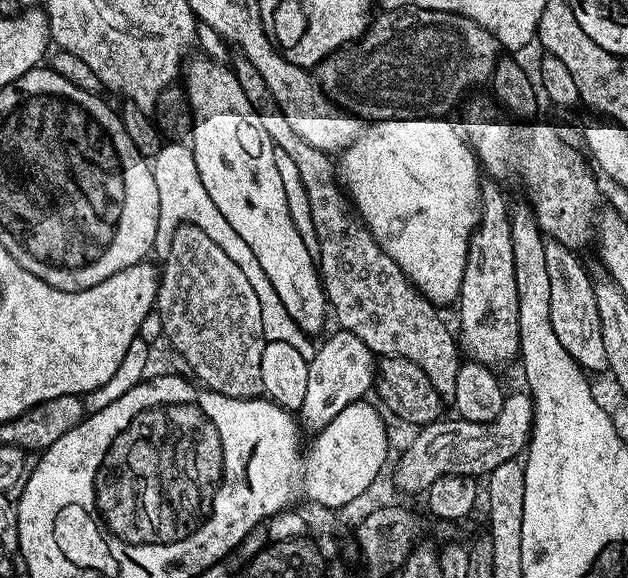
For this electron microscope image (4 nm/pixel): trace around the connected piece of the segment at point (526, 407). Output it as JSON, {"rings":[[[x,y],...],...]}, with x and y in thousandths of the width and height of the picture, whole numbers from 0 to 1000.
{"rings":[[[834,675],[815,680],[811,676],[803,687],[798,715],[777,734],[763,734],[731,723],[720,723],[720,728],[702,723],[693,734],[674,735],[664,747],[669,749],[651,760],[650,777],[640,785],[631,810],[631,841],[639,853],[680,853],[685,839],[697,834],[697,827],[705,824],[771,827],[787,813],[787,806],[799,806],[799,799],[823,794],[839,777],[841,765],[847,760],[847,687]]]}

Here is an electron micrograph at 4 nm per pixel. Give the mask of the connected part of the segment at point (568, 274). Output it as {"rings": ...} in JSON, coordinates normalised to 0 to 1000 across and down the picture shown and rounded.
{"rings":[[[868,413],[869,467],[876,474],[876,557],[889,592],[914,619],[932,645],[968,644],[965,597],[959,592],[959,566],[954,557],[952,529],[947,522],[944,479],[936,479],[930,457],[909,429],[895,426],[895,419]]]}

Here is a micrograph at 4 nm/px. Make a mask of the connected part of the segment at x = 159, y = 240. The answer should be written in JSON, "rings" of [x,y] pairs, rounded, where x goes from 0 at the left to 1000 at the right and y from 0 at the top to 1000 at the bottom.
{"rings":[[[268,246],[260,251],[255,268],[242,277],[242,299],[252,327],[253,388],[244,422],[247,438],[261,443],[271,429],[271,417],[282,389],[299,384],[314,389],[336,412],[363,445],[376,443],[376,412],[373,394],[354,375],[347,356],[328,334],[317,306],[314,280],[306,272],[306,258],[293,246]]]}

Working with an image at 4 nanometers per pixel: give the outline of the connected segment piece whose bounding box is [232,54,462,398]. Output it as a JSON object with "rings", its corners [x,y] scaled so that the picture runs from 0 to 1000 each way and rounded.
{"rings":[[[381,93],[371,99],[369,119],[374,133],[379,135],[381,149],[390,157],[392,170],[398,175],[398,183],[404,185],[404,194],[416,206],[424,232],[430,234],[441,256],[459,265],[481,310],[489,348],[494,353],[495,382],[500,384],[510,490],[516,495],[521,531],[525,535],[527,545],[529,540],[535,545],[538,557],[535,561],[543,569],[557,573],[565,583],[573,585],[600,618],[653,619],[653,626],[659,626],[659,633],[672,633],[672,647],[678,647],[678,654],[685,654],[685,663],[691,668],[691,675],[697,675],[701,685],[718,689],[723,682],[725,654],[736,628],[736,609],[729,600],[729,588],[721,569],[718,574],[707,562],[705,550],[694,542],[699,540],[696,528],[677,519],[651,490],[650,476],[618,439],[610,436],[578,382],[567,379],[565,372],[557,369],[553,337],[540,315],[530,275],[524,265],[510,263],[503,254],[495,253],[494,246],[482,244],[475,230],[465,223],[462,211],[457,209],[447,187],[436,175],[436,166],[430,161],[427,147],[419,140],[416,125],[408,121],[404,111],[390,97]]]}

